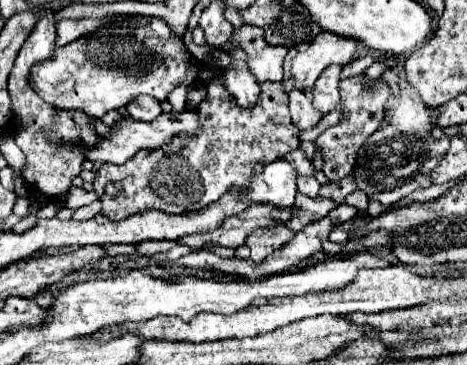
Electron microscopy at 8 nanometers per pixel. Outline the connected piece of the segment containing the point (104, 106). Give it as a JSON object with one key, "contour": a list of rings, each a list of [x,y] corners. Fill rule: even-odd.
{"contour":[[[130,16],[128,22],[118,22],[108,26],[108,34],[94,34],[94,38],[80,38],[64,48],[56,48],[52,58],[35,64],[30,70],[30,84],[34,92],[44,98],[46,104],[58,110],[82,110],[92,118],[102,118],[110,110],[124,108],[132,98],[140,94],[154,96],[164,102],[166,96],[176,88],[178,82],[190,82],[192,76],[198,76],[202,62],[192,58],[184,48],[184,40],[170,34],[168,24],[162,18],[152,18],[148,26],[136,24],[136,16]]]}

